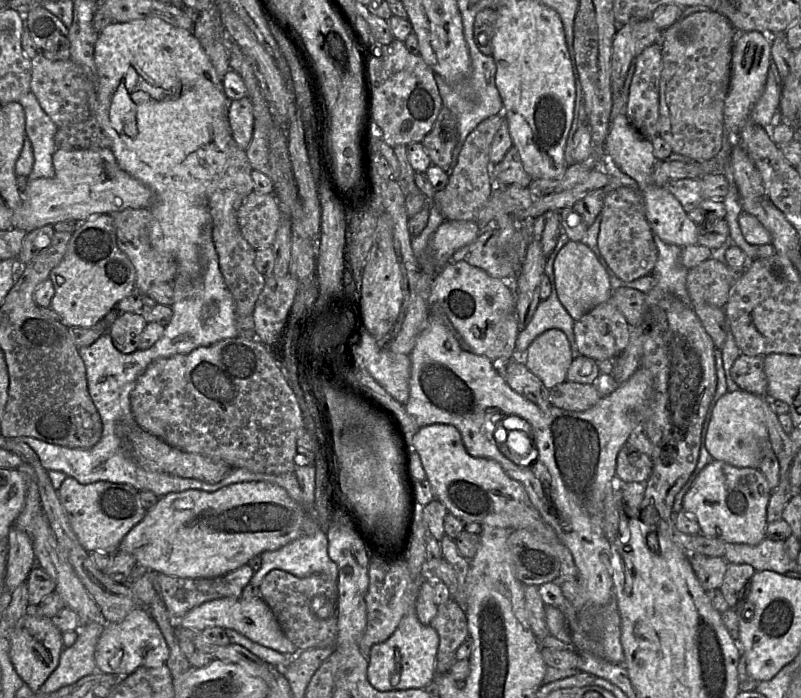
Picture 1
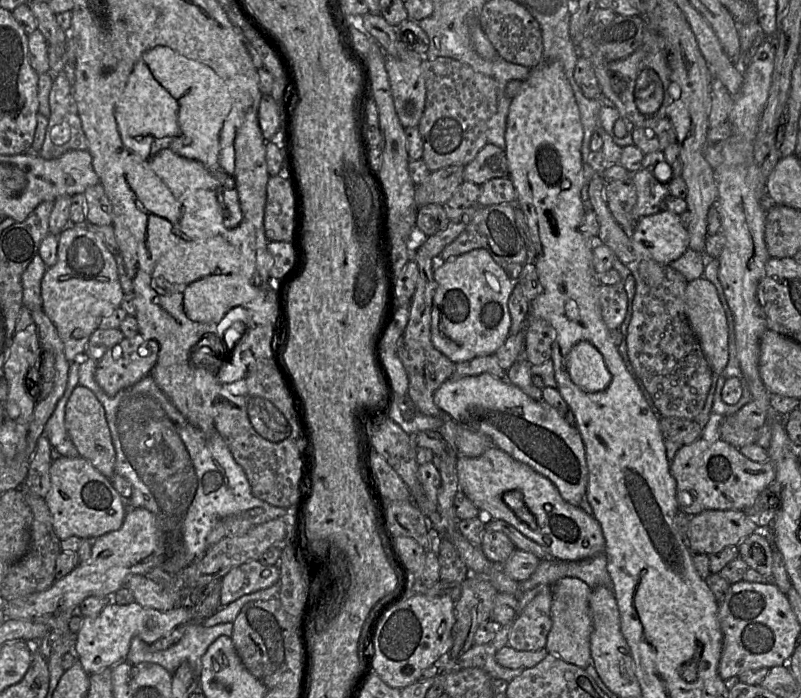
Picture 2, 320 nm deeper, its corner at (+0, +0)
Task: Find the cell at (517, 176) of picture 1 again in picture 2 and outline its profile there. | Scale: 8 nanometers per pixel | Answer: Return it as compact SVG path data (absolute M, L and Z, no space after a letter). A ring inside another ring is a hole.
M487 143L476 157L464 166L464 181L482 185L492 178L509 177L509 166L505 150Z

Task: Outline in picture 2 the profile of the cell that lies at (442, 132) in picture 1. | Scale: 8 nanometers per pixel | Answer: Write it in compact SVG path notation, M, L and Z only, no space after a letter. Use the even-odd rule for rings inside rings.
M423 56L422 74L426 86L426 101L417 126L423 141L422 160L431 172L448 166L465 166L487 144L487 129L498 104L497 83L493 78L474 71L468 64L449 57L438 57L430 61Z

